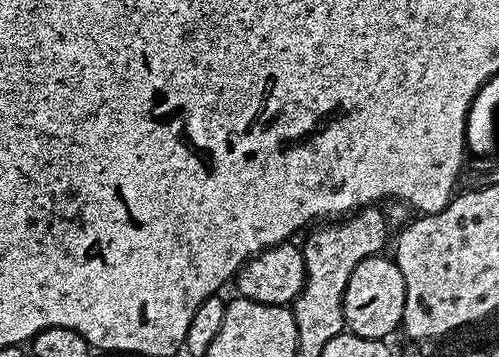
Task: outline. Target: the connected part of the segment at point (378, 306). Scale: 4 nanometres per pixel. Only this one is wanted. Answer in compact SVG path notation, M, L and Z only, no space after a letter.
M377 255L362 259L358 267L350 275L344 292L344 324L347 332L356 333L366 339L388 339L395 329L401 328L404 319L404 304L406 303L406 283L402 279L402 271L398 271L395 260L391 256Z

